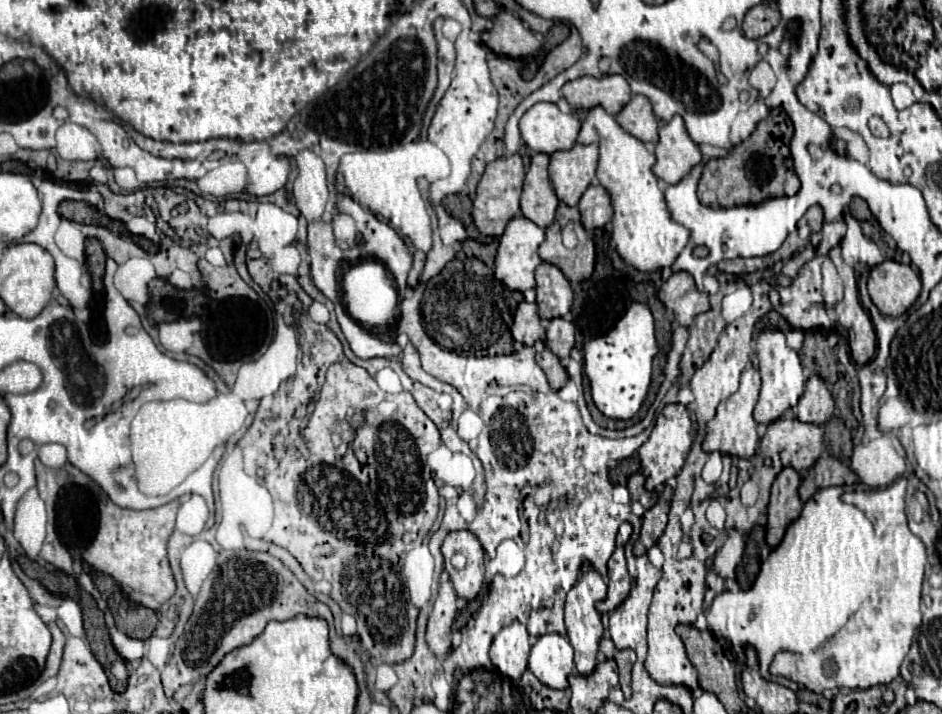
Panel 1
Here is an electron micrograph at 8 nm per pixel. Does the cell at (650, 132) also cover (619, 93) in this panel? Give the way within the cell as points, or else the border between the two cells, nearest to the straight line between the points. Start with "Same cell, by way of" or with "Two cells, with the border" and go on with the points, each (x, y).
Two cells, with the border (615, 116), (618, 115), (618, 113), (620, 113), (620, 111), (626, 106), (626, 103), (630, 101), (633, 94)

